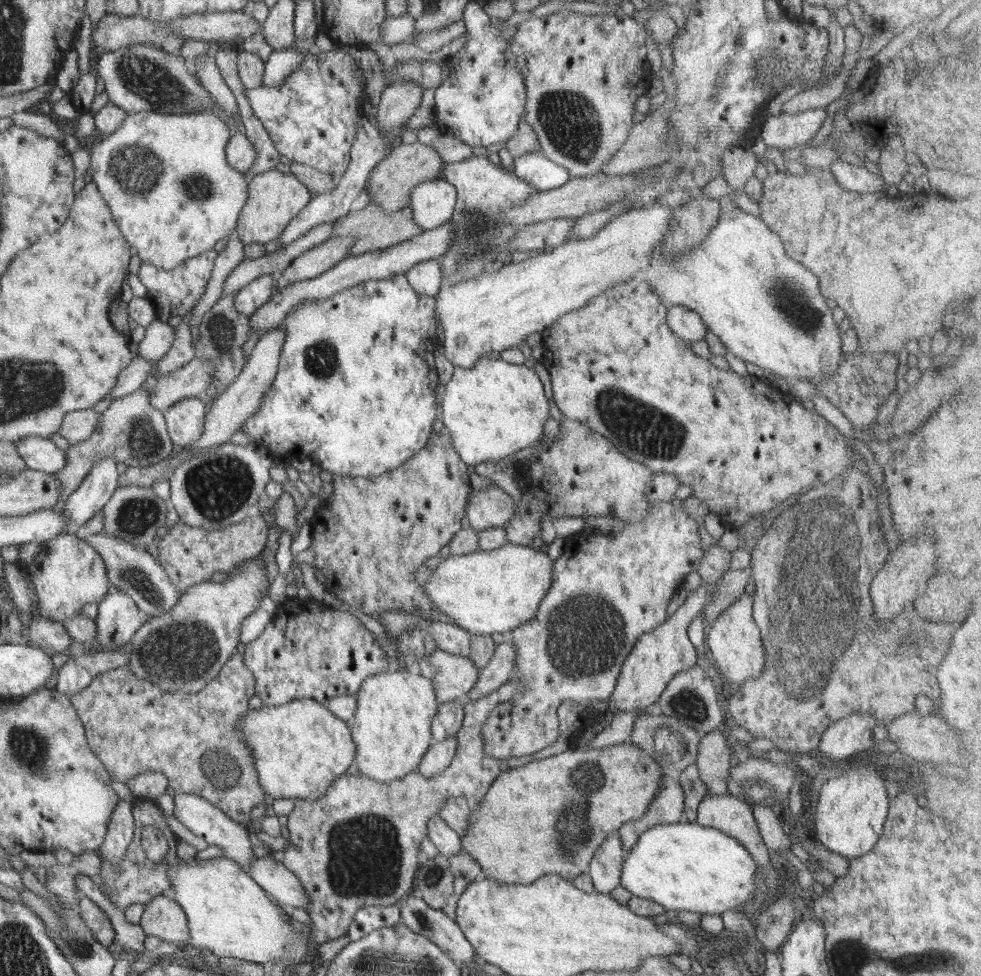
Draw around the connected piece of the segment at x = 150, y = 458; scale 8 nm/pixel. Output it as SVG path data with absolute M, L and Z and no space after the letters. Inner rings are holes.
M152 385L150 388L138 389L112 401L111 406L101 415L100 430L94 430L90 438L80 443L76 442L66 450L66 466L53 474L63 484L61 504L64 504L69 494L80 486L94 462L103 456L111 456L116 462L123 462L128 467L145 468L164 460L173 452L175 445L166 430L164 411L159 411L151 405L151 389Z

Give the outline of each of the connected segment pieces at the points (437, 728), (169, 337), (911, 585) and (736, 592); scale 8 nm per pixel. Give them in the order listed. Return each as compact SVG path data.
M456 700L439 703L431 726L434 740L444 742L451 736L457 736L457 732L461 729L465 717L464 704L463 701Z
M161 321L152 322L145 332L144 339L138 346L138 358L159 362L174 343L174 328Z
M928 534L916 540L908 540L894 554L890 554L890 560L884 564L882 570L877 572L870 586L874 616L878 621L894 620L906 604L915 602L918 594L926 590L926 580L934 572L934 560L936 560L934 540Z
M750 565L743 569L726 572L726 575L715 584L715 590L709 592L708 601L700 613L706 626L714 622L733 602L746 594L746 585L751 582L752 570Z

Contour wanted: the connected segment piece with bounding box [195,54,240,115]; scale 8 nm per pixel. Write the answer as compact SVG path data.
M208 55L197 56L196 76L202 86L218 101L225 114L239 114L237 102L230 87L224 82L223 76L216 66L215 60Z

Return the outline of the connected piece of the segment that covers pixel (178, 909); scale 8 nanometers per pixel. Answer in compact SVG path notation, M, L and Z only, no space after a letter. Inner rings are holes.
M164 895L155 896L145 904L140 926L146 935L159 936L168 942L191 940L188 920L182 907Z

